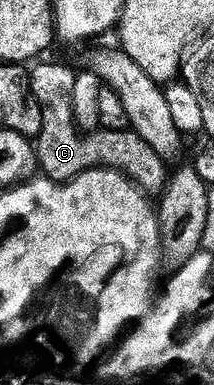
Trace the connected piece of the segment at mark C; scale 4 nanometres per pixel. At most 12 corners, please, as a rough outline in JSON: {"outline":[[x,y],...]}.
{"outline":[[29,70],[41,108],[34,143],[42,177],[72,182],[120,170],[162,195],[168,163],[130,128],[83,133],[76,71]]}

